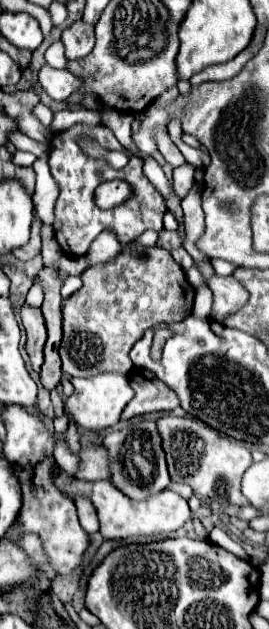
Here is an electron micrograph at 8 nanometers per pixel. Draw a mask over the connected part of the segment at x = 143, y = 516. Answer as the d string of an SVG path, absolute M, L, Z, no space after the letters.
M60 469L54 473L54 479L56 479L56 485L60 485L60 489L68 497L86 495L94 503L98 511L98 519L100 519L100 533L104 539L110 539L110 541L120 541L120 539L128 539L136 535L138 537L140 535L166 535L166 533L178 531L192 515L188 501L180 497L178 493L174 493L172 489L164 489L164 493L158 493L156 497L150 497L148 501L132 501L130 497L124 497L124 493L120 493L110 481L94 481L94 483L76 481Z

